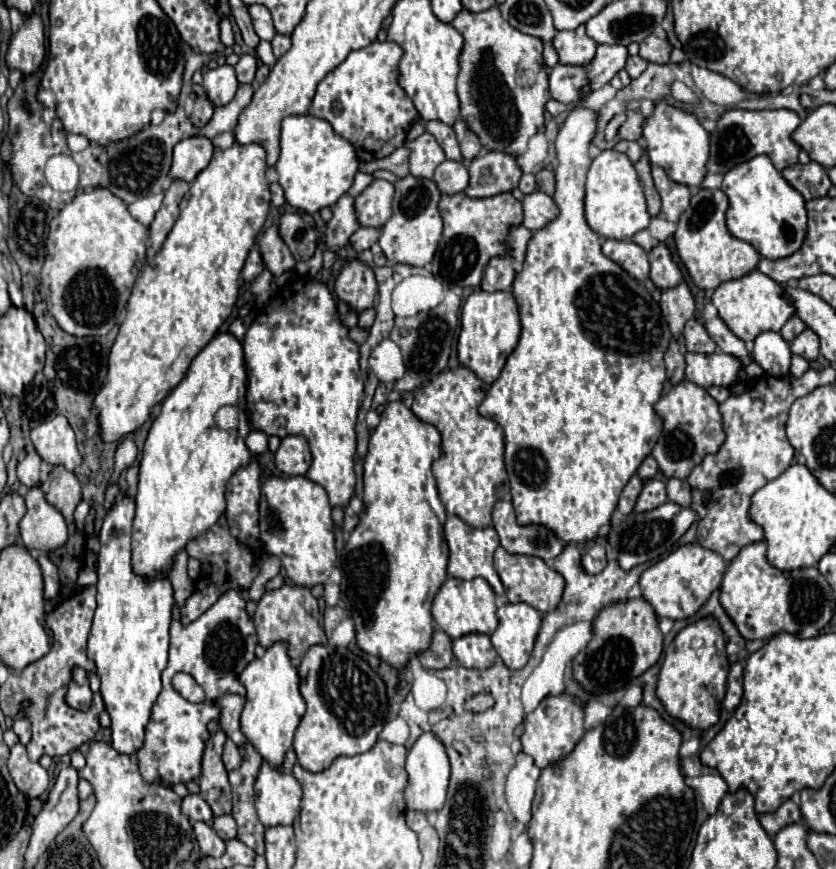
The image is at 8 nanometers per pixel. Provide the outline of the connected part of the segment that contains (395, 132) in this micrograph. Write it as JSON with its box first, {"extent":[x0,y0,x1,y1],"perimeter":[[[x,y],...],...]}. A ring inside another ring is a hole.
{"extent":[310,42,418,162],"perimeter":[[[372,42],[366,48],[350,52],[338,66],[344,72],[344,92],[340,78],[340,88],[334,88],[334,106],[318,106],[318,110],[310,110],[312,116],[324,118],[332,124],[336,134],[352,142],[360,162],[380,160],[400,148],[408,128],[418,118],[418,110],[398,84],[398,62],[402,54],[404,50],[394,42]]]}

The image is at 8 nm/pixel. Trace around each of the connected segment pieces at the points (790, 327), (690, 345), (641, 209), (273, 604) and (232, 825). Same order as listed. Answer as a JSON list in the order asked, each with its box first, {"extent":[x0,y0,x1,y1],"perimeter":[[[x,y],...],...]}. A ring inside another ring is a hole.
[{"extent":[780,314,806,342],"perimeter":[[[794,314],[794,316],[784,324],[784,328],[780,330],[780,334],[782,334],[782,338],[784,338],[786,342],[792,342],[804,328],[806,328],[806,324]]]},{"extent":[684,318,716,354],"perimeter":[[[692,318],[684,328],[684,344],[688,352],[702,352],[702,354],[716,352],[716,342],[708,336],[704,324],[696,318]]]},{"extent":[586,150,650,240],"perimeter":[[[604,150],[598,158],[592,160],[588,178],[586,178],[586,222],[602,238],[630,240],[636,232],[648,228],[650,214],[646,206],[644,192],[638,182],[638,174],[626,154],[616,150]]]},{"extent":[254,582,326,666],"perimeter":[[[284,582],[282,588],[266,592],[262,600],[258,602],[258,608],[254,612],[254,624],[258,632],[258,644],[262,648],[268,648],[276,642],[284,642],[288,648],[288,656],[294,666],[302,660],[302,656],[308,652],[310,646],[316,644],[326,644],[326,634],[318,624],[320,612],[318,612],[318,602],[310,594],[308,588]]]},{"extent":[214,816,236,840],"perimeter":[[[216,816],[214,818],[214,830],[222,840],[236,838],[236,822],[232,816]]]}]

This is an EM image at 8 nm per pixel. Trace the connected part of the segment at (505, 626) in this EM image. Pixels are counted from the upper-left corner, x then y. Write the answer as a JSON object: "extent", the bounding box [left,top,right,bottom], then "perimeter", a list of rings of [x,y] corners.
{"extent":[490,602,540,670],"perimeter":[[[508,602],[498,608],[498,628],[490,640],[508,668],[514,670],[526,666],[536,642],[536,634],[540,632],[540,622],[540,612],[524,602]]]}

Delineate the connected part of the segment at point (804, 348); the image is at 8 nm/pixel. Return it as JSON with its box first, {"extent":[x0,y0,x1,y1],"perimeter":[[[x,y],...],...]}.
{"extent":[790,328,820,360],"perimeter":[[[806,328],[806,330],[790,344],[790,350],[792,350],[794,354],[804,356],[806,360],[816,360],[818,354],[820,354],[820,340],[818,340],[818,336],[816,336],[810,328]]]}

